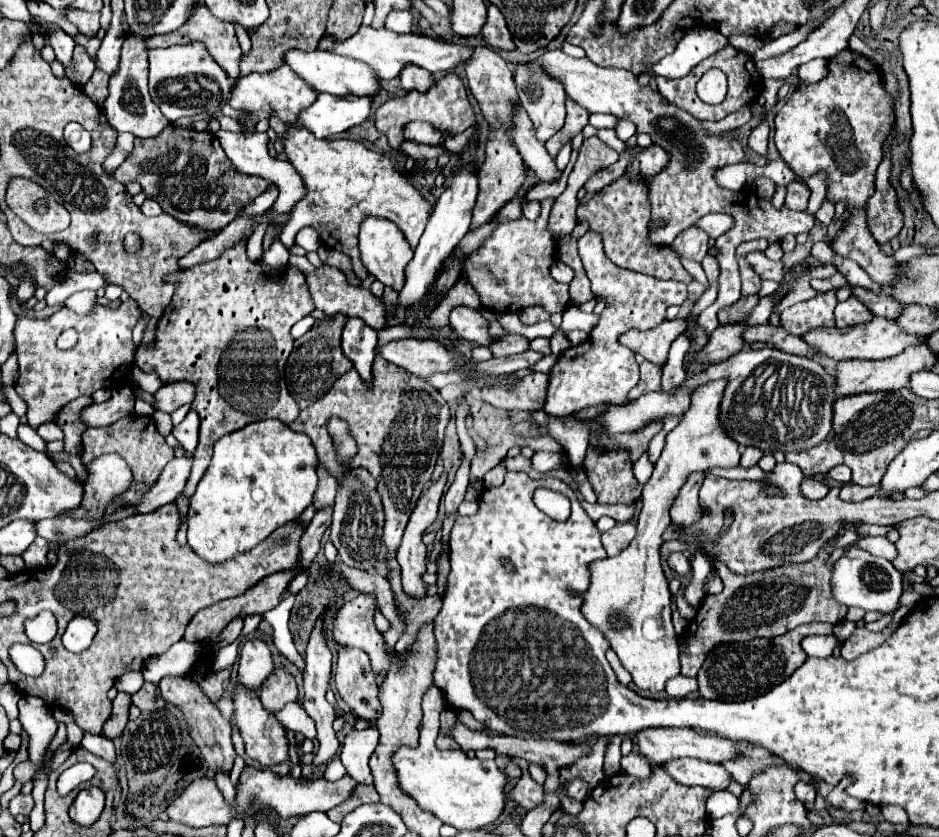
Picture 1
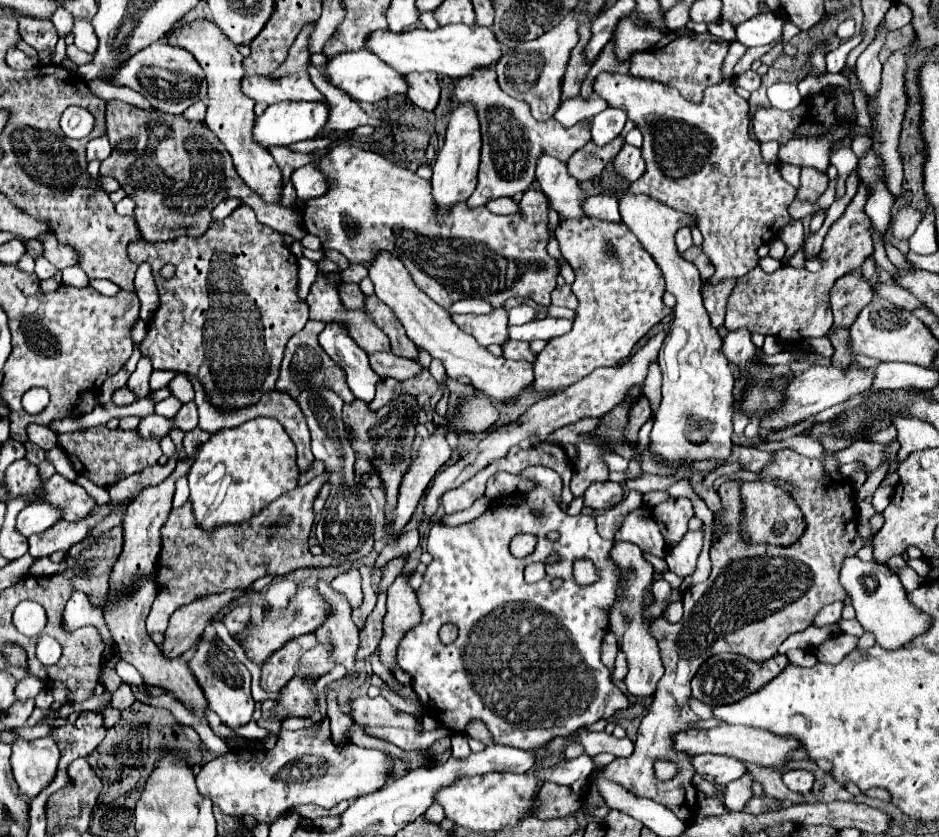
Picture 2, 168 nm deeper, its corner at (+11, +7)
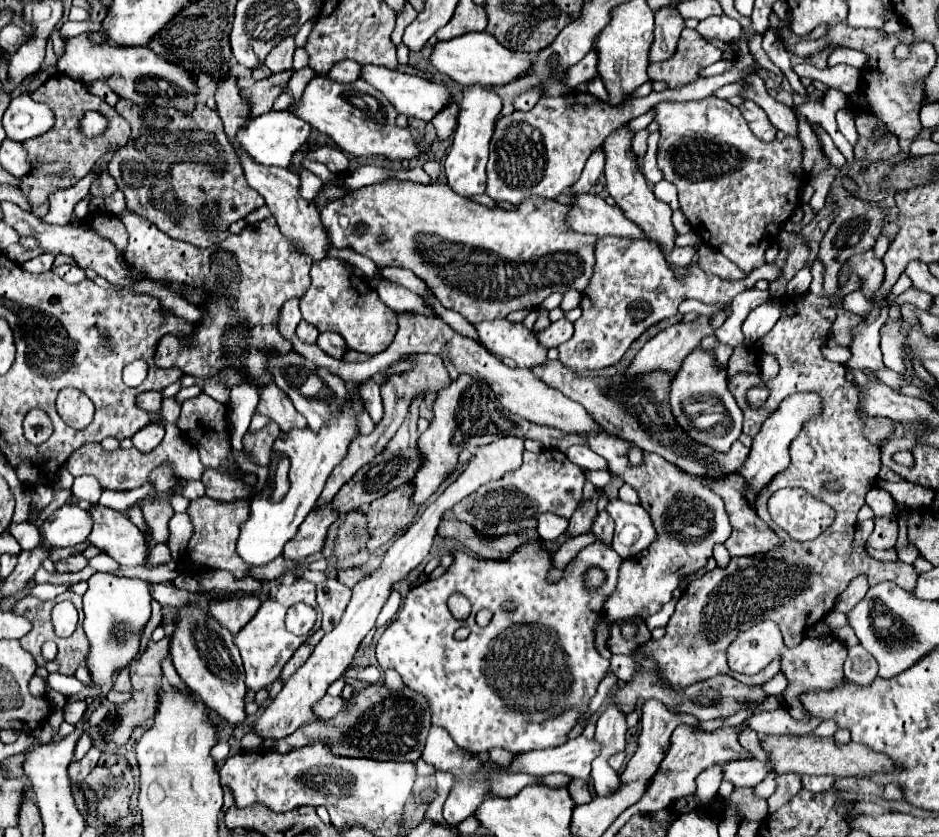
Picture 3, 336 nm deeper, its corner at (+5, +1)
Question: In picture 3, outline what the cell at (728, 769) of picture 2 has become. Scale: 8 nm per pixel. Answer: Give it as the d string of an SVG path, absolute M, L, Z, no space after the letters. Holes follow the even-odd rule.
M738 760L738 762L730 762L726 764L726 770L724 770L724 778L730 780L736 788L742 788L742 786L756 786L760 784L768 772L772 772L774 766L770 760Z

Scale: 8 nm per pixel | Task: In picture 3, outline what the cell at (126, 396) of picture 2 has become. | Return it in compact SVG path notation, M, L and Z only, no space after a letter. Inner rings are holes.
M142 392L142 394L136 398L136 404L138 404L142 410L156 412L156 410L162 408L162 392Z

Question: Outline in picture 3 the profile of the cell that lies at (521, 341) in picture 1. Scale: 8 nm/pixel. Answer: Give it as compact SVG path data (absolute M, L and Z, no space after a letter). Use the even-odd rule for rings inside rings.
M548 360L546 366L542 366L542 370L532 370L532 372L548 386L560 390L564 396L586 406L586 410L594 416L594 420L610 434L632 440L638 448L646 452L662 454L668 462L676 464L678 468L682 468L692 476L720 480L728 474L738 472L750 454L750 450L740 440L736 440L728 452L718 452L710 446L694 442L686 434L686 430L674 420L668 402L668 392L674 372L652 370L644 374L614 374L614 376L576 374L570 368L566 368L560 360Z

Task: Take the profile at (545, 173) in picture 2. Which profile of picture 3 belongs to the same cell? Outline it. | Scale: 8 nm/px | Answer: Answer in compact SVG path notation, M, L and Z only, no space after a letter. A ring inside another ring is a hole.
M596 194L576 196L576 202L570 210L570 226L574 226L574 230L578 230L580 234L650 240L642 232L642 228L628 220L618 206L606 204Z

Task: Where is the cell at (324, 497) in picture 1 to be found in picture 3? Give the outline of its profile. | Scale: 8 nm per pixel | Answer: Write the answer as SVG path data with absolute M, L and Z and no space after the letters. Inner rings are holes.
M268 382L262 388L256 414L262 414L262 416L268 416L270 420L274 420L282 428L282 432L308 426L304 416L300 412L296 412L290 398L278 386L274 386L274 382Z

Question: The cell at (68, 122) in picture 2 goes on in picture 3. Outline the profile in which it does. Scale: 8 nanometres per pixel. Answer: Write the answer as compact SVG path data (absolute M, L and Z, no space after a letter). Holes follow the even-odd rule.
M94 112L94 114L86 114L86 118L82 118L82 132L86 136L96 136L96 134L102 134L106 128L106 120Z

